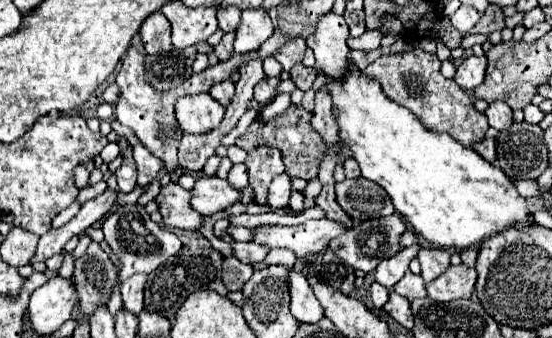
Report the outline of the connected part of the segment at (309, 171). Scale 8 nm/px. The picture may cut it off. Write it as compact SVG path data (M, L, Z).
M289 105L287 111L283 111L281 115L267 119L267 121L259 121L253 119L253 123L247 127L247 131L235 141L237 147L241 147L243 151L251 151L259 145L273 145L283 153L283 163L285 163L285 171L289 177L301 177L301 179L313 179L317 177L319 171L319 163L323 159L325 153L325 143L321 139L319 133L313 131L311 127L311 113L305 111L303 107L295 107Z

